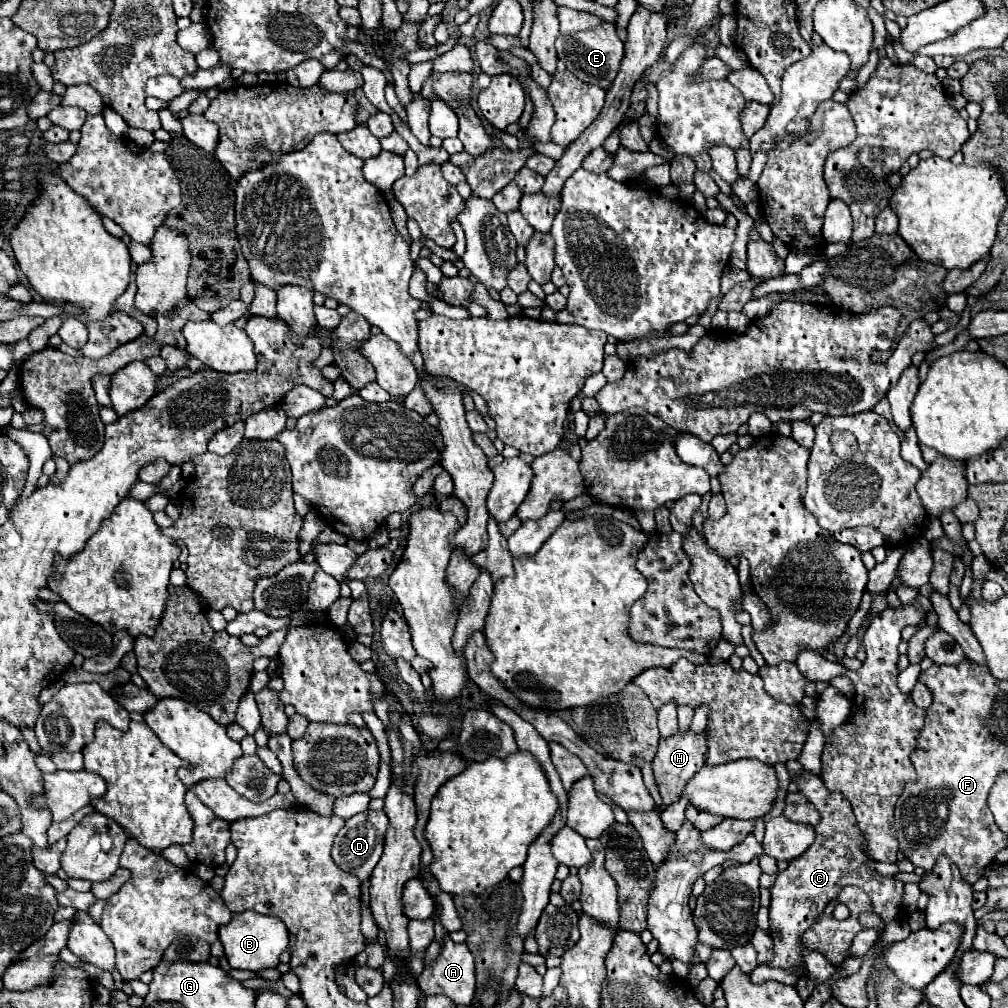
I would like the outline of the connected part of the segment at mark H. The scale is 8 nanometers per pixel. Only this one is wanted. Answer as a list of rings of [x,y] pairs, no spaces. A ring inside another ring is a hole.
[[[690,730],[688,732],[678,732],[666,740],[660,740],[658,744],[658,752],[652,760],[654,766],[654,780],[658,784],[658,792],[662,796],[662,804],[658,808],[658,812],[666,810],[670,804],[674,804],[684,790],[684,784],[688,784],[688,780],[704,766],[704,756],[706,756],[706,742],[708,742],[708,732],[702,732],[700,736],[694,736]]]

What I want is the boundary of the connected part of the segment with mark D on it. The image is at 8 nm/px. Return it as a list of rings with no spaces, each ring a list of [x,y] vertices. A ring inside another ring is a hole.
[[[374,810],[374,812],[362,812],[356,814],[352,818],[346,820],[346,824],[342,826],[342,830],[336,834],[334,838],[334,846],[332,846],[332,860],[346,872],[354,874],[356,878],[360,878],[360,882],[366,882],[374,870],[374,866],[378,864],[380,856],[382,856],[382,846],[384,846],[384,834],[388,828],[388,818],[382,810]]]

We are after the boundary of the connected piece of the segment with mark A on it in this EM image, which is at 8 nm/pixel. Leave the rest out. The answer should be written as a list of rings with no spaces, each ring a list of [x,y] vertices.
[[[446,938],[438,958],[424,966],[418,986],[426,996],[444,994],[454,1004],[468,1006],[474,998],[474,956],[468,946]]]

